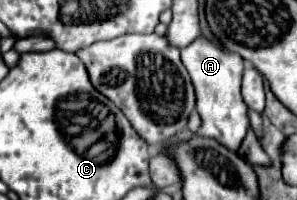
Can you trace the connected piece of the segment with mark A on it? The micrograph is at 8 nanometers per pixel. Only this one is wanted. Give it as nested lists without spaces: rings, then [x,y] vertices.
[[[198,36],[182,50],[182,62],[190,72],[196,90],[196,110],[202,116],[202,126],[198,134],[214,138],[222,146],[236,152],[248,130],[248,116],[246,116],[248,108],[240,96],[244,58],[240,58],[240,54],[232,54],[230,50],[224,50],[222,46],[210,42],[204,36]]]

